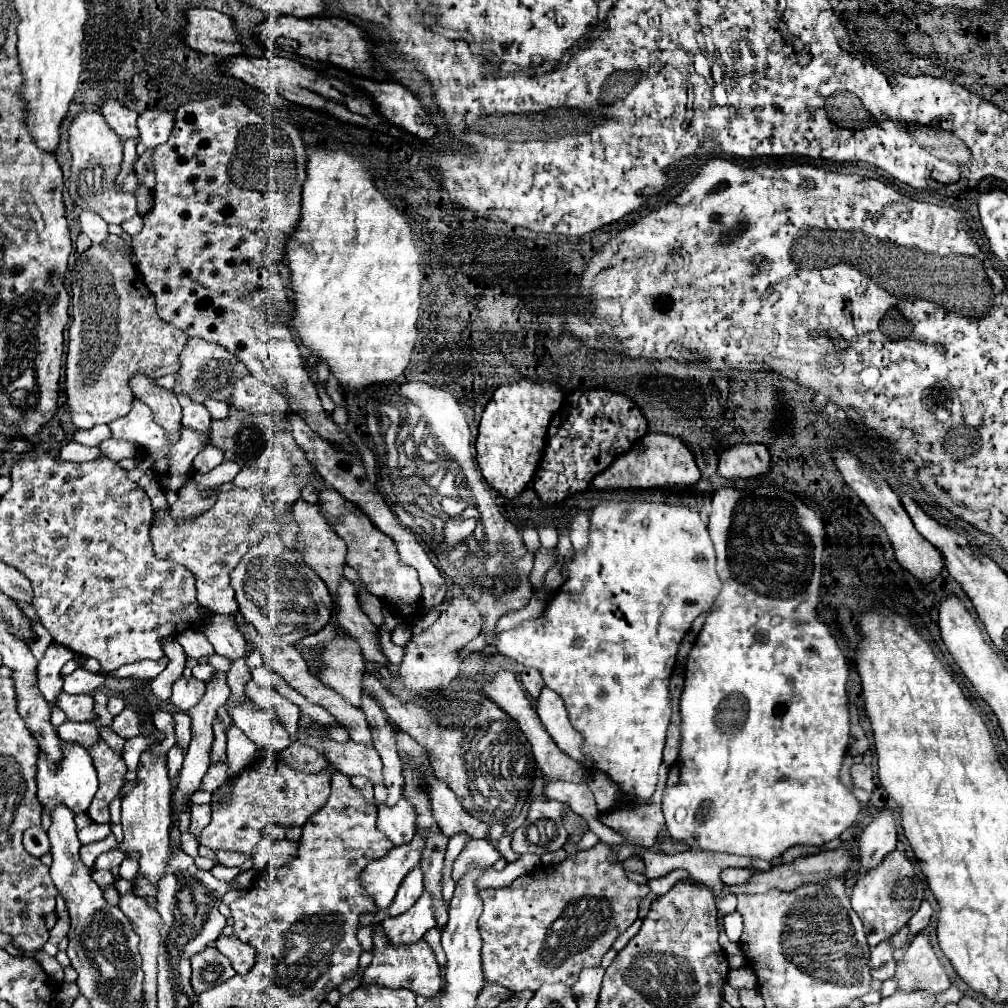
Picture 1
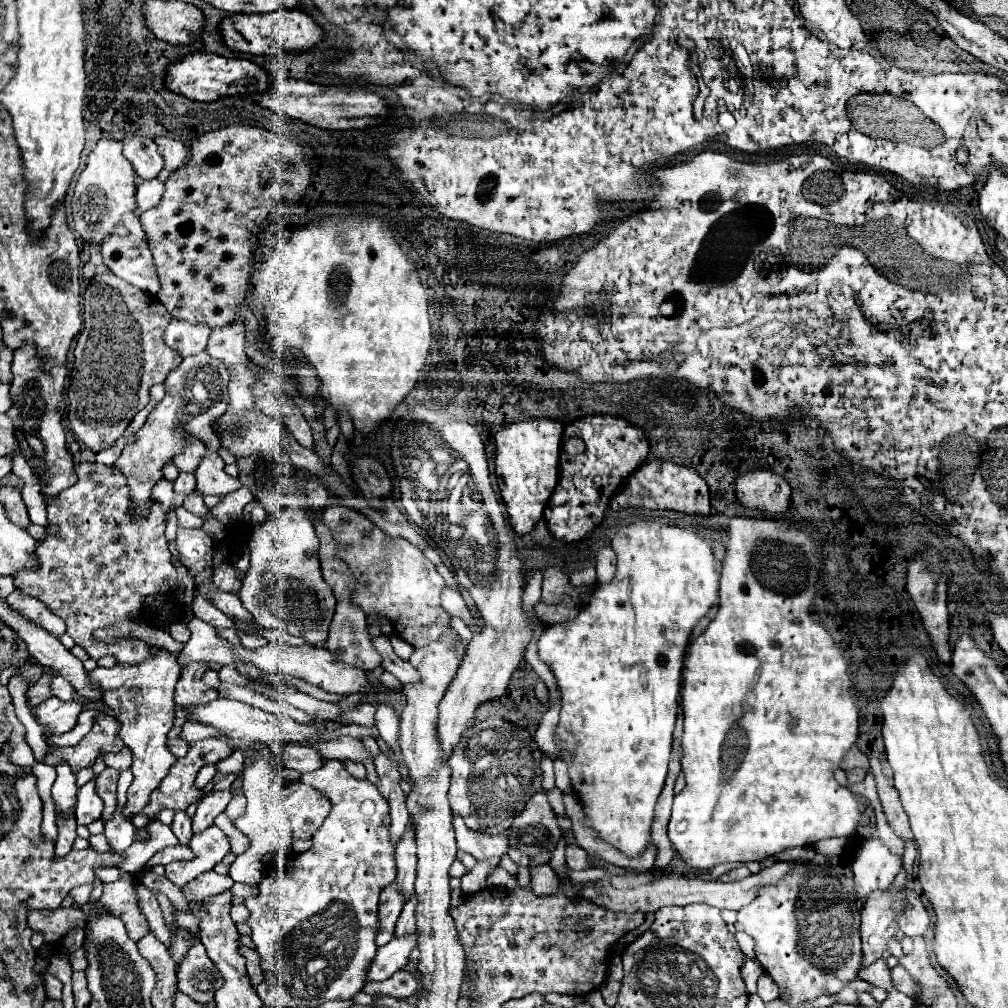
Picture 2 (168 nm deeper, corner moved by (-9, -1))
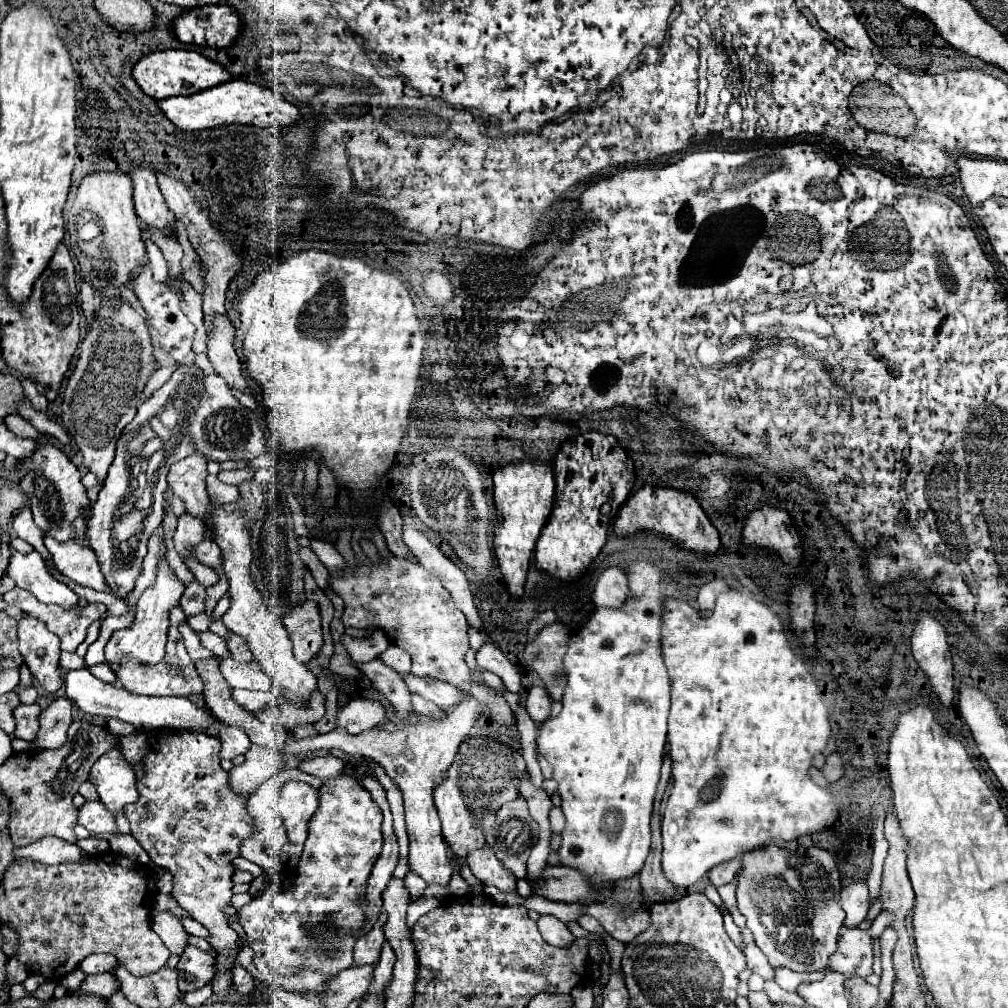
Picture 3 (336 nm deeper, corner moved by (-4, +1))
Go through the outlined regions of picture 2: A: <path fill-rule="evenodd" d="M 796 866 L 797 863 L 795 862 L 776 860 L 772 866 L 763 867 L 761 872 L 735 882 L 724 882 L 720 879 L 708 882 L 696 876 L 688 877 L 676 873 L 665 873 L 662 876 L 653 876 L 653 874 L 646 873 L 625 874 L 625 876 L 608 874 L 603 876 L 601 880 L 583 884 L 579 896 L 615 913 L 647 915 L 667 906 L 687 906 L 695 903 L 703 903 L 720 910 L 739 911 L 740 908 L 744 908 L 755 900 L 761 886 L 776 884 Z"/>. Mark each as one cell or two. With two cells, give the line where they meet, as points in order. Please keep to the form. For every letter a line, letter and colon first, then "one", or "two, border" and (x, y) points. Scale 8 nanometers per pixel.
A: one

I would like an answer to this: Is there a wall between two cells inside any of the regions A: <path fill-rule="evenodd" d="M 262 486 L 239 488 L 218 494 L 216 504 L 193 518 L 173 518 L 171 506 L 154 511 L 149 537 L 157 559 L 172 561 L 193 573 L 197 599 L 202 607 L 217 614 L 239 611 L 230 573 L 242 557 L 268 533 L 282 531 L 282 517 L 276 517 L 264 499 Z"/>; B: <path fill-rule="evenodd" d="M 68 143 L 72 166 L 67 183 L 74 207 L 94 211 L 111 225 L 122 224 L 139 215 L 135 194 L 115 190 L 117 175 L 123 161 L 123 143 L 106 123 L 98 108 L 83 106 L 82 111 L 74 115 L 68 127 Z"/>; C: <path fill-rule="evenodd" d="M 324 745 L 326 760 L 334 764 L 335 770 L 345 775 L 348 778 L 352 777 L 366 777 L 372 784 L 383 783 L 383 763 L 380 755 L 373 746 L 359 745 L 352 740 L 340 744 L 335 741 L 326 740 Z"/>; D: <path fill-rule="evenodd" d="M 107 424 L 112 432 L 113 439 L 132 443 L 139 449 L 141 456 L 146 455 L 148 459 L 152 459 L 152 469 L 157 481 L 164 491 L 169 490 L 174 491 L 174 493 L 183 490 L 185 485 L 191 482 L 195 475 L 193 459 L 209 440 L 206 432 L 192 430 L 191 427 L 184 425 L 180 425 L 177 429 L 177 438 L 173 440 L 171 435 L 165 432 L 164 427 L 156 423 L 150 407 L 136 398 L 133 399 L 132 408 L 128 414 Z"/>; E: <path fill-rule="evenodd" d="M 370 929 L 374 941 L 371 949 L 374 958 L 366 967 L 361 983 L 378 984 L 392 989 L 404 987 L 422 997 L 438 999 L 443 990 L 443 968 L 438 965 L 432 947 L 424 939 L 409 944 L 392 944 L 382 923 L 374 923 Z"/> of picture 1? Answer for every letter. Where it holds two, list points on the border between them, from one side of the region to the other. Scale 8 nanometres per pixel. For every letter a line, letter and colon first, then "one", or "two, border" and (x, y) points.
A: one
B: one
C: one
D: one
E: one

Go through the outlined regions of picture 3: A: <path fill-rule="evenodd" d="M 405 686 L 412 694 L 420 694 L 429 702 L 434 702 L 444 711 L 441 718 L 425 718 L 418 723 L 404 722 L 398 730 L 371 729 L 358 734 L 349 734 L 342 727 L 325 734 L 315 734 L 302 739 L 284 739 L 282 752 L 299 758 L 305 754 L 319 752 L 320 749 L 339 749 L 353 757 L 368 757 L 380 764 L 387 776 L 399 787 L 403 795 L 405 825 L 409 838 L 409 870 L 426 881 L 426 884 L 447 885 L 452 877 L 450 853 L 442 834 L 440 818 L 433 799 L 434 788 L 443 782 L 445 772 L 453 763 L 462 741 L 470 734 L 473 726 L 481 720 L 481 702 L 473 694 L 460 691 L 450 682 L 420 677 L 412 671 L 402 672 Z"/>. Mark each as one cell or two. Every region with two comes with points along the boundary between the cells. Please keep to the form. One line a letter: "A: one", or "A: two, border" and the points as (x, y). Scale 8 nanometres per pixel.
A: two, border (463, 691), (457, 704), (442, 710)

